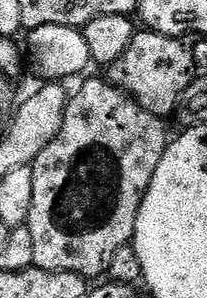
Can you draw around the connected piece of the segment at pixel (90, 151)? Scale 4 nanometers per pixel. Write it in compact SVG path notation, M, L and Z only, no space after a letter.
M94 77L91 81L85 81L81 82L83 85L75 93L72 93L66 102L66 114L56 139L52 139L48 143L48 147L44 147L44 151L40 151L40 155L34 160L32 166L34 171L32 175L32 211L28 215L25 225L32 231L34 268L44 271L68 271L87 279L93 279L93 277L100 276L101 273L103 276L109 270L112 255L116 255L116 251L120 251L120 247L133 242L138 212L142 206L144 195L152 183L152 175L156 175L156 167L160 167L160 159L166 150L168 136L166 137L166 129L162 126L165 125L163 118L152 115L147 109L137 105L127 93L110 84L109 80L102 78L101 81L100 78Z

